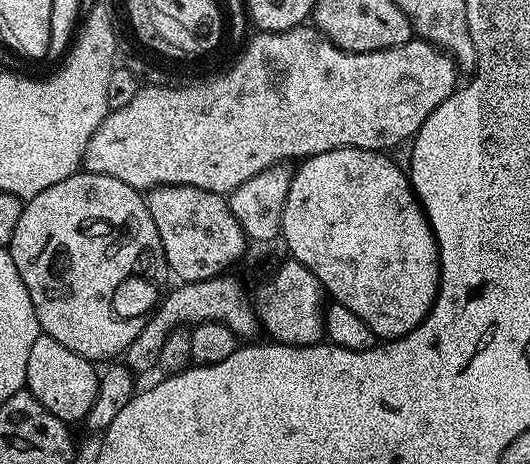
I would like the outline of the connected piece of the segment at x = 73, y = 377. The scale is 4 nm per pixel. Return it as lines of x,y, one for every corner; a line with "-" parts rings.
42,334
30,349
30,359
26,362
26,388
39,404
46,406
46,410
50,410
50,414
59,420
80,422
87,416
90,406
94,406
94,398
98,394
100,377
97,369
92,368
95,368
93,361
66,350
66,346

